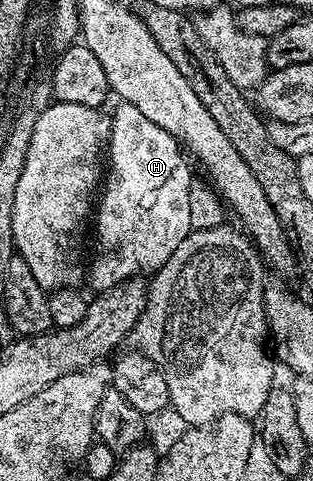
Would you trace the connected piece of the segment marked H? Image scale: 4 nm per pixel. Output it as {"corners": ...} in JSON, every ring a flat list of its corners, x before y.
{"corners":[[119,103,110,118,111,138,108,139,105,150,105,184,93,213,95,258,92,261,90,258,89,268,85,273,86,280,91,280,92,287,99,289,95,291,106,291,114,285,120,285,122,281,143,275,139,273,154,274,193,231,189,223,189,191,193,178,180,142,169,135,169,131,157,127,157,123,145,119,145,115,141,115,141,111,137,111,137,107,132,105]]}

